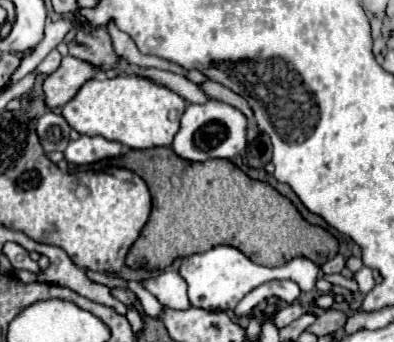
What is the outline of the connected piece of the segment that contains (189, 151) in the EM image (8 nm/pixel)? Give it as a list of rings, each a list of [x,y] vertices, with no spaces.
[[[209,100],[205,104],[189,104],[181,116],[181,130],[173,140],[173,150],[193,162],[203,162],[209,158],[235,158],[247,146],[247,126],[249,120],[241,110],[225,102]]]

